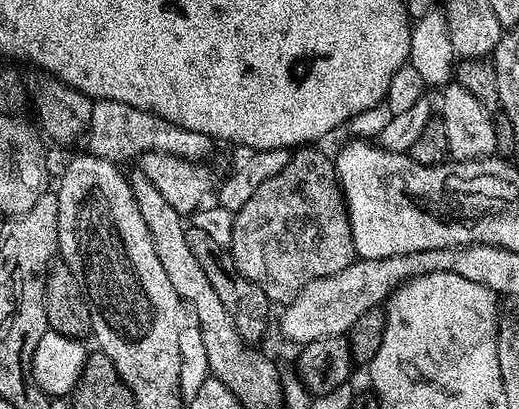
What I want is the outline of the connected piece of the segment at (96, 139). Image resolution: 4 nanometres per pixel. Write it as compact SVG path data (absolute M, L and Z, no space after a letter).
M115 100L94 101L91 120L87 131L89 138L88 153L105 158L108 162L126 164L140 159L147 152L167 152L167 156L186 158L188 162L201 162L215 147L214 139L199 132L175 125L171 120L160 118L150 110L141 110L138 106L123 104Z

